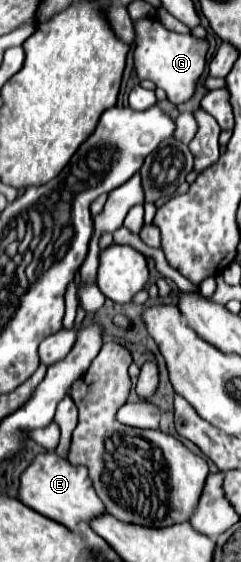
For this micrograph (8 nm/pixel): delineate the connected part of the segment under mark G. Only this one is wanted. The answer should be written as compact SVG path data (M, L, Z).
M152 18L134 20L134 68L140 80L152 80L158 88L166 92L166 98L172 104L182 104L192 98L196 84L206 68L206 52L208 40L194 38L192 34L170 32L162 26L162 22Z

